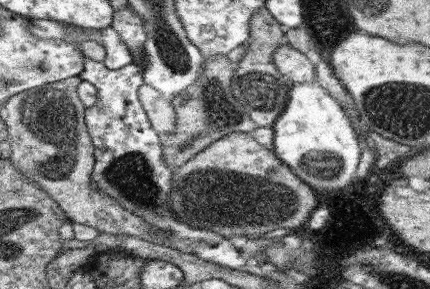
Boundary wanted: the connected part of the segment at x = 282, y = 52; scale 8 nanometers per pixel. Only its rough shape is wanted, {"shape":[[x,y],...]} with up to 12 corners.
{"shape":[[289,43],[274,64],[293,83],[317,81],[313,63]]}

